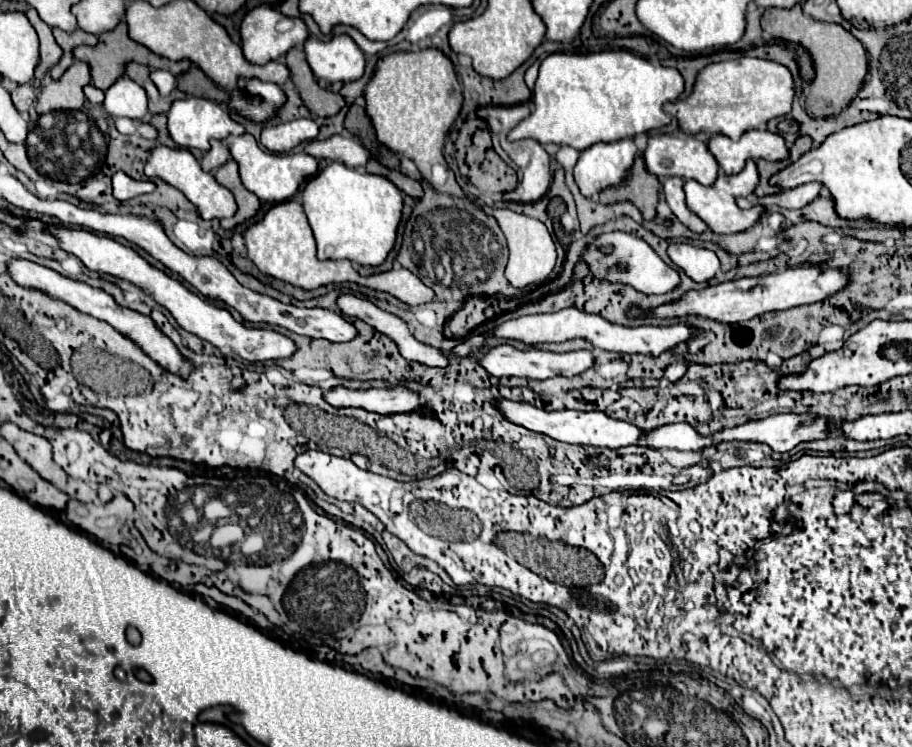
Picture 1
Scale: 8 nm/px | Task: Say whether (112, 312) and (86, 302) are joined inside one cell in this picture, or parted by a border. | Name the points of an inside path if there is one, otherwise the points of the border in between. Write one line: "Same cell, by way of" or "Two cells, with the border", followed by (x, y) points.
Same cell, by way of (89, 305)

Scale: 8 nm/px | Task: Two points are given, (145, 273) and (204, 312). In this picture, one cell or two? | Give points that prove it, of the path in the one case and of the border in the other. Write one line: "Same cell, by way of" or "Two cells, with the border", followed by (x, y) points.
Same cell, by way of (154, 280)

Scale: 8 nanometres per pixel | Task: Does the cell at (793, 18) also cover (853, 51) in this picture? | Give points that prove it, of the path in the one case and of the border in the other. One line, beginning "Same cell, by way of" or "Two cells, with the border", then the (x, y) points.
Same cell, by way of (822, 39)

